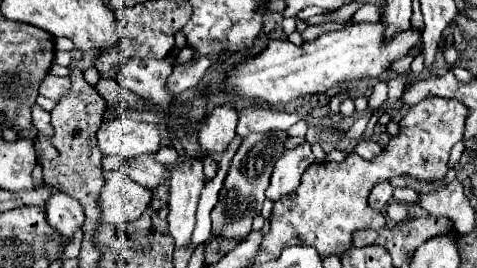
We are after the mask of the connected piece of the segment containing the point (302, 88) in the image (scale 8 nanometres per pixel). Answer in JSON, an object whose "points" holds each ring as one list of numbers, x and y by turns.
{"points":[[365,22,347,26,337,32,327,32,315,42,303,46,295,46,287,40,273,40,259,56,249,58,227,72,229,88,237,90,241,96,279,106,301,96,323,94,341,82,379,78,391,62,407,56,409,48,423,42,419,30,405,30,399,32,389,44,383,44,383,30,383,22]]}

